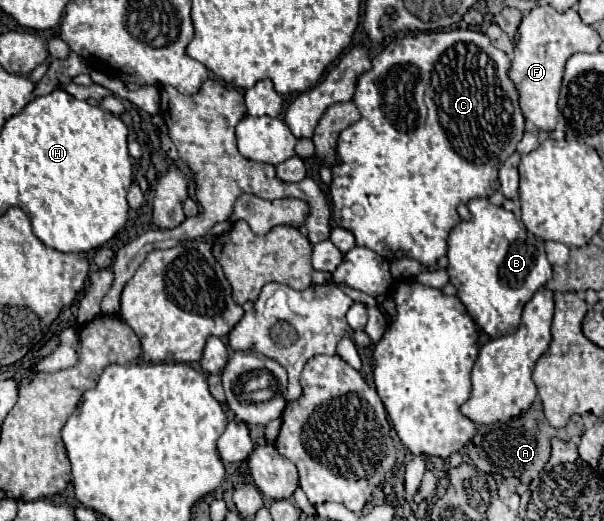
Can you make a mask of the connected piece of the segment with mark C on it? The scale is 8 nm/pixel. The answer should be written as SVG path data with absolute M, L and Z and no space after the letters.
M438 30L438 32L416 32L406 34L404 38L398 38L390 42L378 56L372 58L372 70L362 74L358 80L358 88L354 94L354 104L360 108L362 118L346 128L338 138L338 164L332 168L332 186L330 186L330 198L332 198L332 218L336 226L346 228L354 234L358 246L366 246L380 256L386 256L388 260L398 258L414 258L422 264L436 264L438 258L446 256L448 250L448 234L454 228L454 224L460 222L458 218L458 204L466 204L472 198L484 198L492 196L500 184L498 184L498 166L516 152L516 144L522 140L524 134L524 116L520 112L518 104L518 90L514 82L508 76L508 70L512 66L512 60L492 46L486 34L474 32L474 30Z

